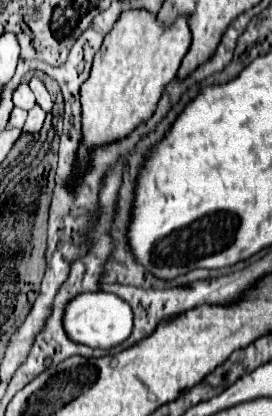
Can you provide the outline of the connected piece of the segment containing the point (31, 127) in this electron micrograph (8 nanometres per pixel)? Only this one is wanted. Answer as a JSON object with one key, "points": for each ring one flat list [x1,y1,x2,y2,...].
{"points":[[40,106,32,108,32,110,28,112,28,120,26,120,24,128,22,128,22,134,34,134,34,132,40,132,40,128,42,128,42,124,44,124,44,118,46,118,46,114,42,112]]}

